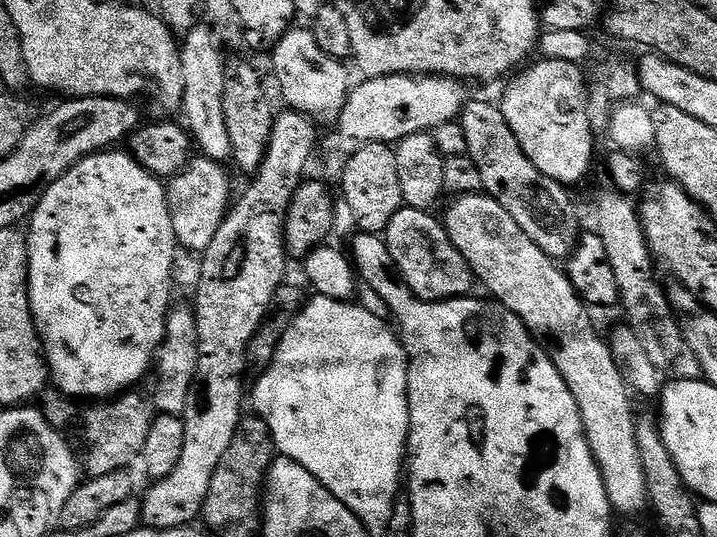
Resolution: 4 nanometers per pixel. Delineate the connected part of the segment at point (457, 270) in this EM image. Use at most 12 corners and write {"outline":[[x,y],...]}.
{"outline":[[402,207],[382,233],[420,300],[464,298],[466,258],[439,219]]}

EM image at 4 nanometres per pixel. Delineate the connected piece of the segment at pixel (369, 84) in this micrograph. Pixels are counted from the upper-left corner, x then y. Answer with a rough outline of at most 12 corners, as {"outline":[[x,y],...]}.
{"outline":[[374,76],[351,89],[322,148],[343,157],[456,120],[449,76]]}

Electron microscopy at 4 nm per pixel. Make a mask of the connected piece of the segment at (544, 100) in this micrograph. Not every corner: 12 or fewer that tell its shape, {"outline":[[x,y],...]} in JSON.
{"outline":[[540,58],[498,100],[546,178],[580,184],[594,135],[581,65]]}

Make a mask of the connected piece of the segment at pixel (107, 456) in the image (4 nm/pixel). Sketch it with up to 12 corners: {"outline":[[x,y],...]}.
{"outline":[[48,386],[50,426],[85,440],[89,477],[131,469],[154,419],[140,390],[87,404]]}

